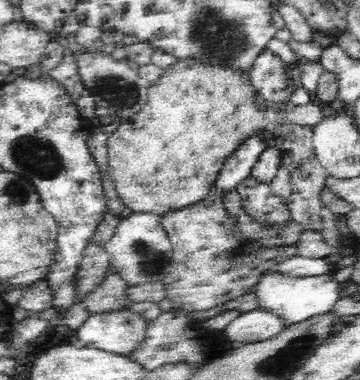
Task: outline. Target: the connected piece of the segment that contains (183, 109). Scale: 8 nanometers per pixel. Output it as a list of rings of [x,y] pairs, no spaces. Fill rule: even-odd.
[[[177,60],[175,64],[165,68],[165,74],[163,78],[153,84],[148,90],[148,99],[147,102],[142,106],[141,110],[134,114],[133,116],[127,117],[118,122],[117,128],[109,136],[107,140],[107,164],[109,165],[109,172],[111,173],[111,178],[113,183],[115,183],[115,188],[117,189],[117,194],[119,195],[119,201],[125,204],[126,208],[129,208],[133,213],[152,213],[163,217],[164,215],[170,213],[179,213],[183,210],[191,209],[192,206],[197,205],[198,203],[204,202],[207,198],[213,193],[215,182],[217,181],[217,176],[223,168],[227,158],[231,156],[237,150],[237,147],[247,138],[252,136],[252,132],[256,131],[259,127],[267,127],[267,130],[273,129],[279,121],[289,121],[301,126],[309,126],[312,129],[325,122],[329,116],[331,116],[331,110],[321,106],[321,103],[311,100],[305,105],[291,105],[286,106],[285,108],[279,109],[265,109],[257,108],[255,102],[259,98],[260,94],[254,90],[254,87],[251,85],[251,82],[243,81],[243,74],[240,72],[234,72],[230,68],[220,68],[203,66],[198,64],[196,60]]]

